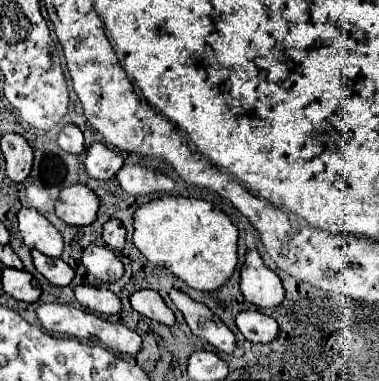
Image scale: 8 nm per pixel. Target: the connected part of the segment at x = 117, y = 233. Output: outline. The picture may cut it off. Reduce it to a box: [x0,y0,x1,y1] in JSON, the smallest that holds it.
[103,220,125,250]

